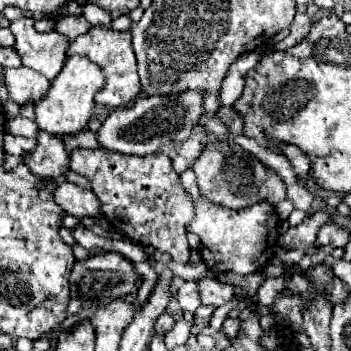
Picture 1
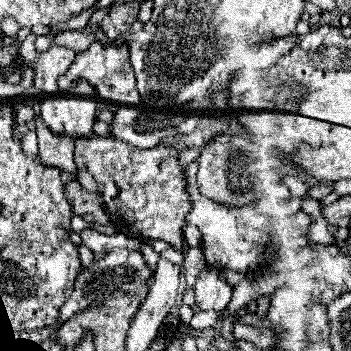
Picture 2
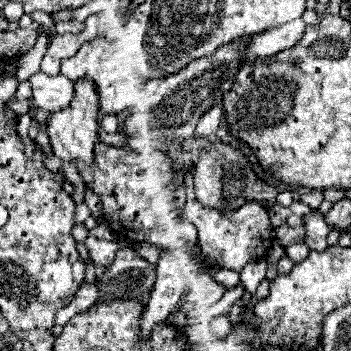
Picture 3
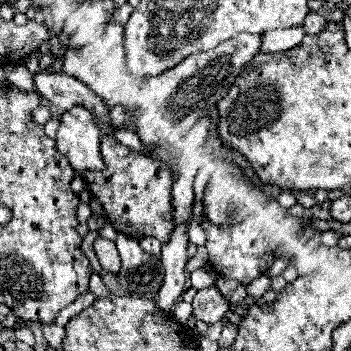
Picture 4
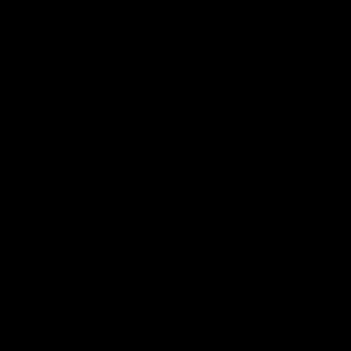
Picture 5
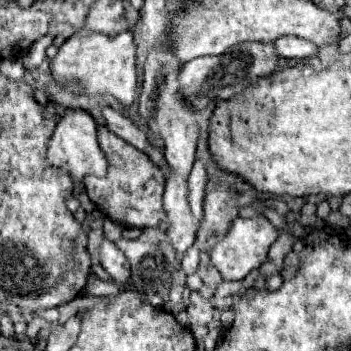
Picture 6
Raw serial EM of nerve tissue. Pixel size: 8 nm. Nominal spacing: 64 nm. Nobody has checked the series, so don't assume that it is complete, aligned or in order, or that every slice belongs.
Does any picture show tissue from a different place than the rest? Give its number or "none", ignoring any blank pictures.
none

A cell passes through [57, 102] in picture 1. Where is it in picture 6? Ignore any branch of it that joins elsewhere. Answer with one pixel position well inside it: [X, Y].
[74, 148]

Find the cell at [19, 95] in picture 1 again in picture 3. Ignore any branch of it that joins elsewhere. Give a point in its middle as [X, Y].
[51, 94]

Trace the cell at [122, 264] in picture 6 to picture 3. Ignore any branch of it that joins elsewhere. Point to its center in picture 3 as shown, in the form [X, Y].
[103, 254]

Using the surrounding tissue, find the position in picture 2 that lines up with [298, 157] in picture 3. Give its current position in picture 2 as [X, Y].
[299, 152]

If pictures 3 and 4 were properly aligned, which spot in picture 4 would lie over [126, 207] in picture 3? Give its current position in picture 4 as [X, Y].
[129, 206]

